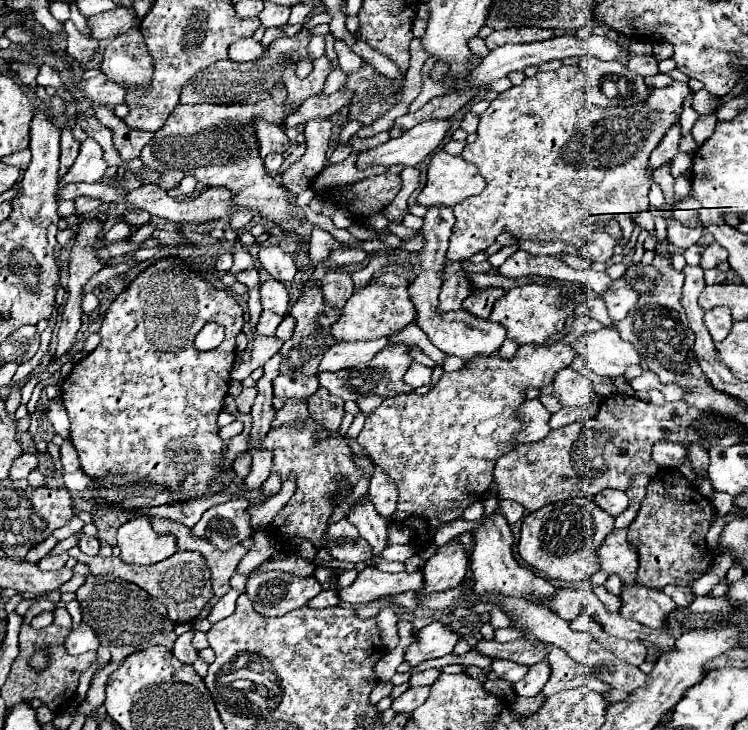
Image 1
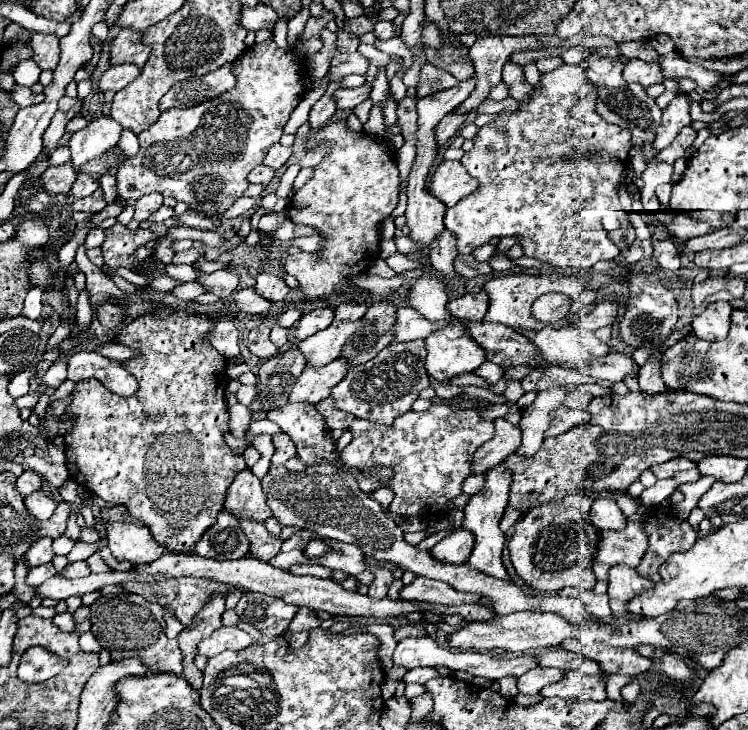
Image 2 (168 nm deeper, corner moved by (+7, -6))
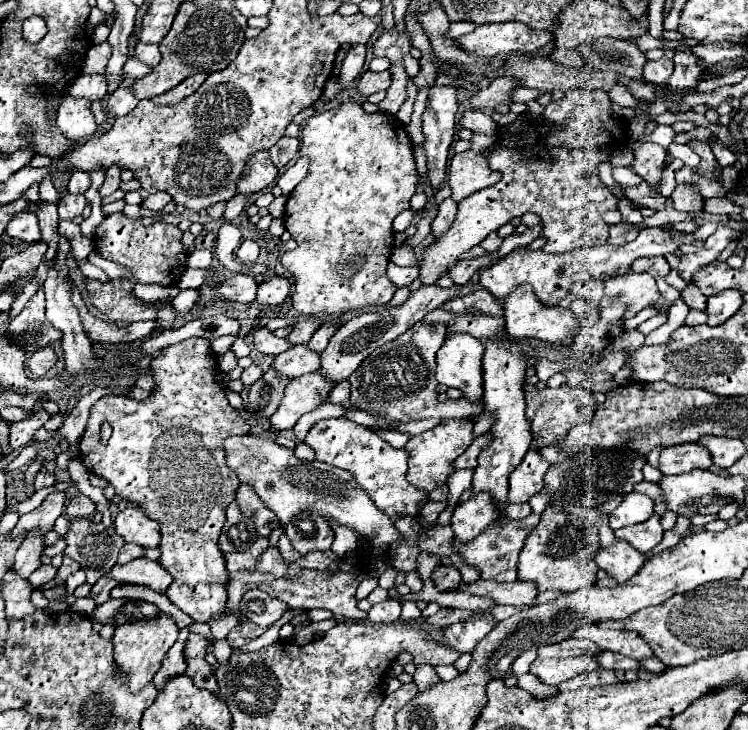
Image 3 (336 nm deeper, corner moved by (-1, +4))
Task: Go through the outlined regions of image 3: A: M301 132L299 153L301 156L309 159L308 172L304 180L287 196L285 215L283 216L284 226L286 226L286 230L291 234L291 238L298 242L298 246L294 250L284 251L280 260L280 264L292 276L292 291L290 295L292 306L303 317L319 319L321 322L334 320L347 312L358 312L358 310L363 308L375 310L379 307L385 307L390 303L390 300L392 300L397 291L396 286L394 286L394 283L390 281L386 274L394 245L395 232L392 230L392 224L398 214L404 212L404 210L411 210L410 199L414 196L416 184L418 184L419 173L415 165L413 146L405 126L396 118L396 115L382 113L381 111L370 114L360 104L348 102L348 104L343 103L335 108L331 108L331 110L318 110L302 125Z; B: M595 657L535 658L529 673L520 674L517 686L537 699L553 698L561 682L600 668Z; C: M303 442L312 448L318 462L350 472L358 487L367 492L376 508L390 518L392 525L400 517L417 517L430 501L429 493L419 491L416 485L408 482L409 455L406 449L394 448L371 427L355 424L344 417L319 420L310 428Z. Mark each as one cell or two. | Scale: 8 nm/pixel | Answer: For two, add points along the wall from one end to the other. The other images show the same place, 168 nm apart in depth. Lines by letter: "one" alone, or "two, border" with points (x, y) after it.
A: one
B: two, border (529, 673), (531, 672), (546, 684), (556, 686)
C: one

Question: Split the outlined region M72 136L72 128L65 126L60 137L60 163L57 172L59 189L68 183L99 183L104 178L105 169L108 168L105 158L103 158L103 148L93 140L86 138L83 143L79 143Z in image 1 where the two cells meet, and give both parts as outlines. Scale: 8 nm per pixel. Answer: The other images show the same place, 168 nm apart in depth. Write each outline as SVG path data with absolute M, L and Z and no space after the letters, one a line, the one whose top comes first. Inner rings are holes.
M68 125L65 126L60 137L60 163L57 172L58 180L63 179L67 172L70 171L71 166L73 166L77 158L80 143L73 137L72 128Z
M93 138L86 139L80 144L77 158L70 171L63 179L58 180L59 189L68 183L99 183L104 178L108 165L103 158L103 148Z

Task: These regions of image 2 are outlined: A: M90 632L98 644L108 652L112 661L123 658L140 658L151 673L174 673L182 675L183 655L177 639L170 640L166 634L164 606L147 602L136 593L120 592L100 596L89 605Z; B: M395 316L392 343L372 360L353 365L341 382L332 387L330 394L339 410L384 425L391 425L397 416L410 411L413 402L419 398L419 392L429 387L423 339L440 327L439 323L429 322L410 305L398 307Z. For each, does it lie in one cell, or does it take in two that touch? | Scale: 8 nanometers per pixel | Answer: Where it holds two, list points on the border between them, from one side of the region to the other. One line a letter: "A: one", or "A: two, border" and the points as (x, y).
A: one
B: two, border (422, 339), (407, 341), (392, 341)

